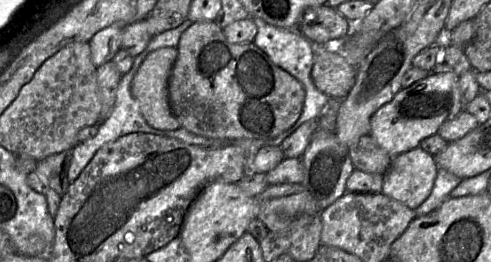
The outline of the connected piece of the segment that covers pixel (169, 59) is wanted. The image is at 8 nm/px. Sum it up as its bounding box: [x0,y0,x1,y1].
[131,47,181,130]

